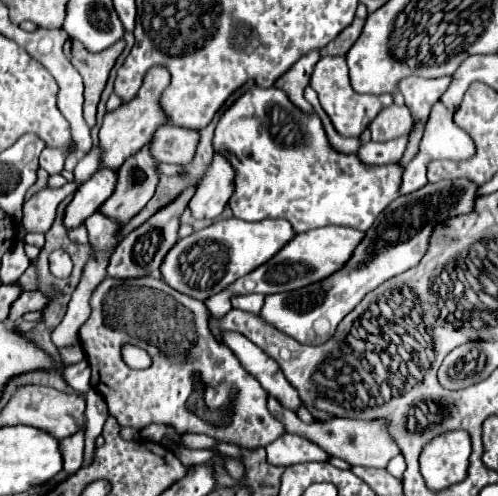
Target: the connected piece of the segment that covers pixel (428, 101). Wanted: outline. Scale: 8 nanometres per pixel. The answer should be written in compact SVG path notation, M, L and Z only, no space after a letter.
M407 77L399 83L399 91L405 97L405 105L411 111L413 119L427 119L431 107L441 99L447 91L451 77L439 79L423 79L423 77Z

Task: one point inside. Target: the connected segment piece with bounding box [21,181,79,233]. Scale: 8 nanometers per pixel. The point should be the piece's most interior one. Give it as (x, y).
(38, 213)

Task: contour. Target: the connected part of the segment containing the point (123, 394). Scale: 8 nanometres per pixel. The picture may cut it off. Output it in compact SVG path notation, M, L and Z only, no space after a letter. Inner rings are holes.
M105 277L91 297L91 307L91 317L81 327L79 339L93 369L91 385L103 395L109 413L115 415L121 427L133 427L141 431L151 423L165 423L179 433L205 433L209 437L215 437L217 441L243 445L247 449L265 447L285 433L283 423L279 423L267 411L267 391L261 387L261 383L243 369L243 365L227 345L215 341L215 337L211 335L207 321L209 311L203 301L183 295L155 277ZM123 343L135 343L149 351L153 359L151 367L143 371L129 369L119 355Z

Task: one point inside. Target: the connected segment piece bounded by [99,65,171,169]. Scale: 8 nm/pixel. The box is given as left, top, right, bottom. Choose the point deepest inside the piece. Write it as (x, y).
(124, 130)

